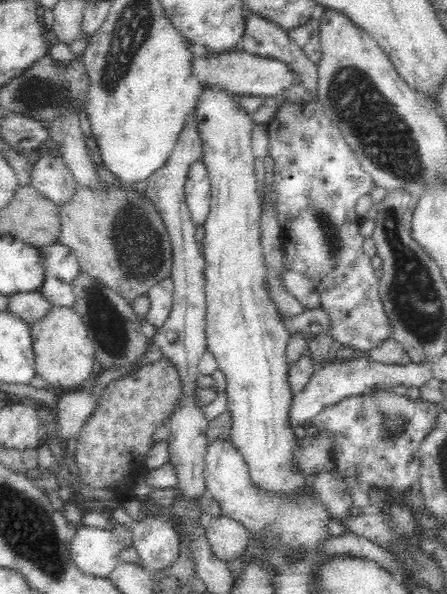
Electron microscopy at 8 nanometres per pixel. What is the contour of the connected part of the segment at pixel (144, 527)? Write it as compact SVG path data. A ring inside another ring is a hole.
M122 505L111 509L111 517L132 530L133 547L142 560L142 568L155 573L168 567L178 557L180 536L168 514L146 515L140 521L130 518Z

